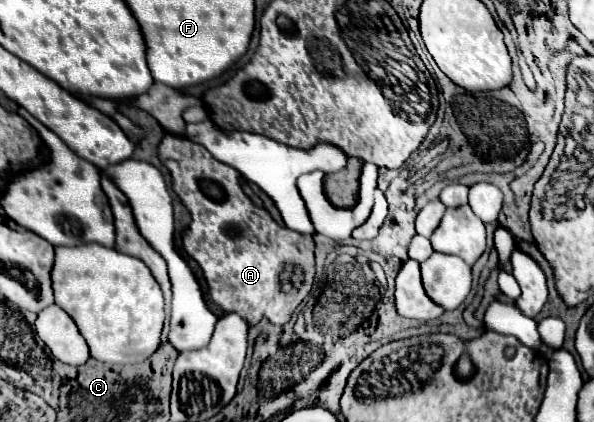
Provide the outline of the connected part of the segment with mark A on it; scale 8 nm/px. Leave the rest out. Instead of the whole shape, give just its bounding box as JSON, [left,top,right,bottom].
[157,133,315,325]

